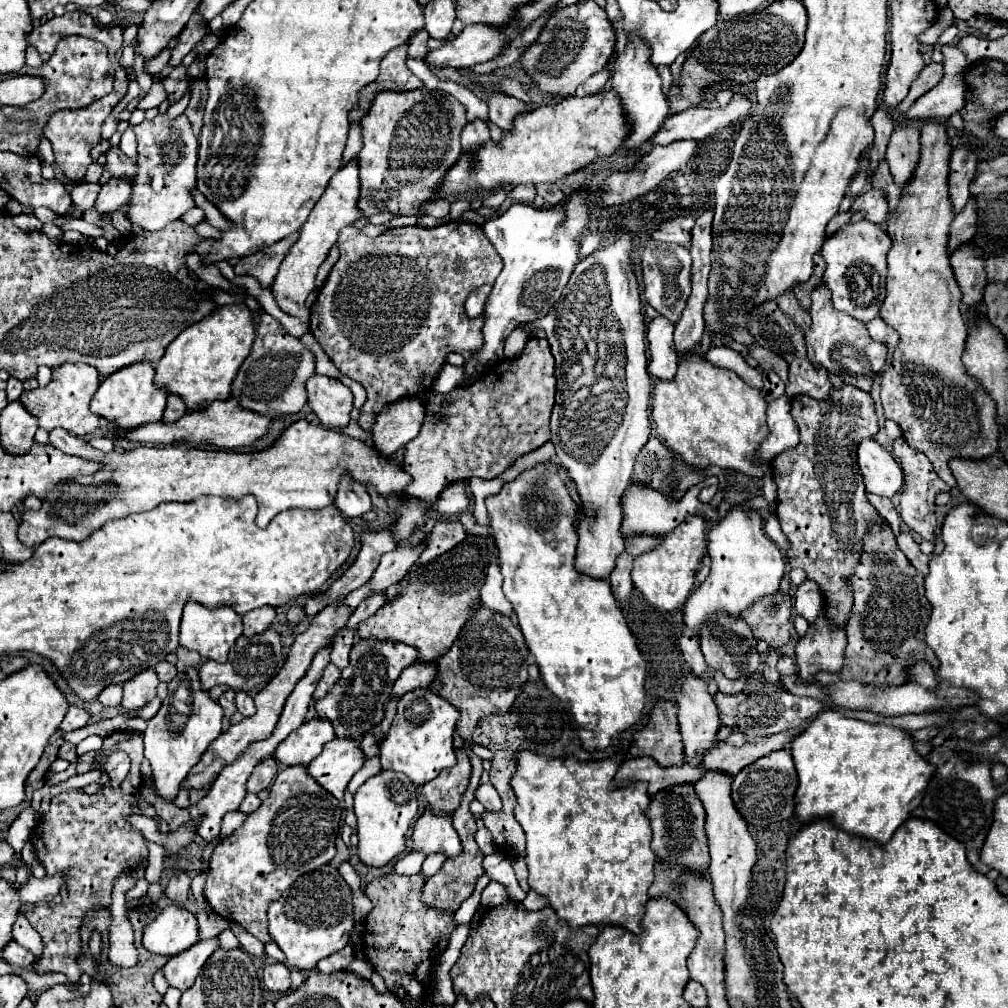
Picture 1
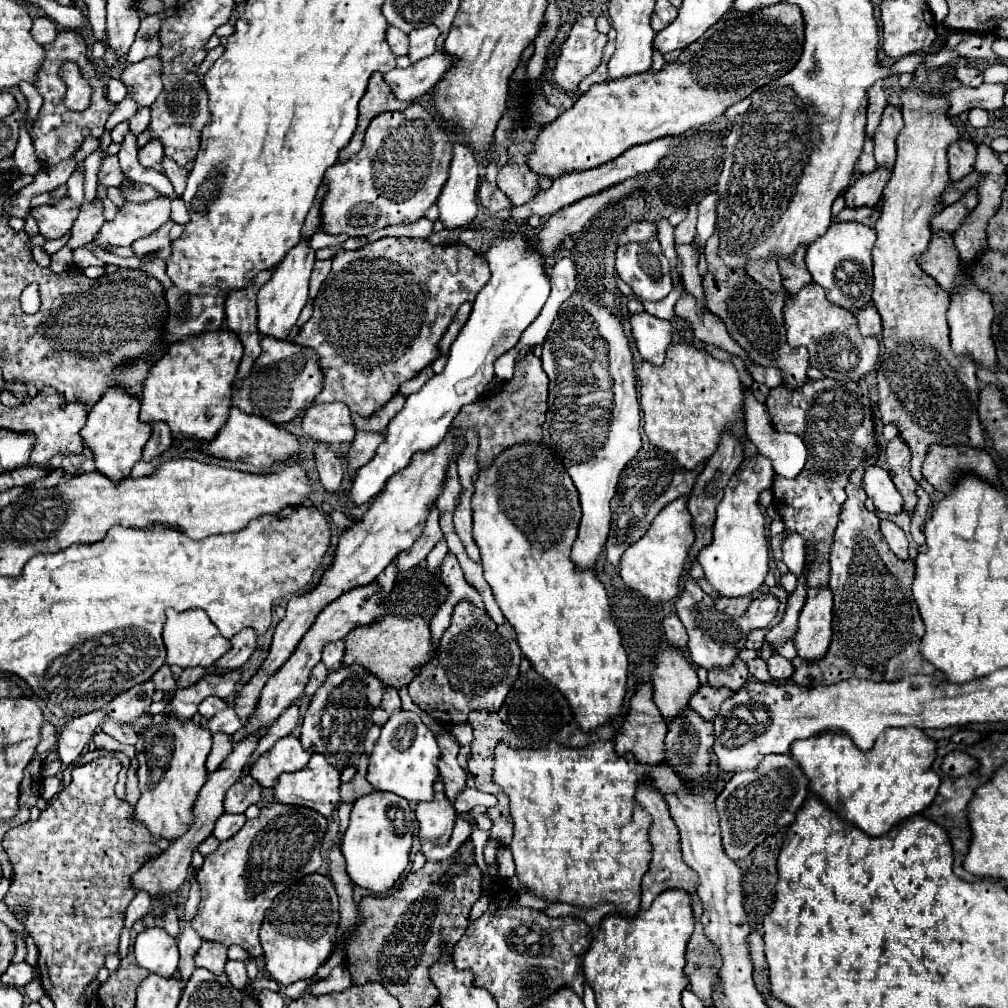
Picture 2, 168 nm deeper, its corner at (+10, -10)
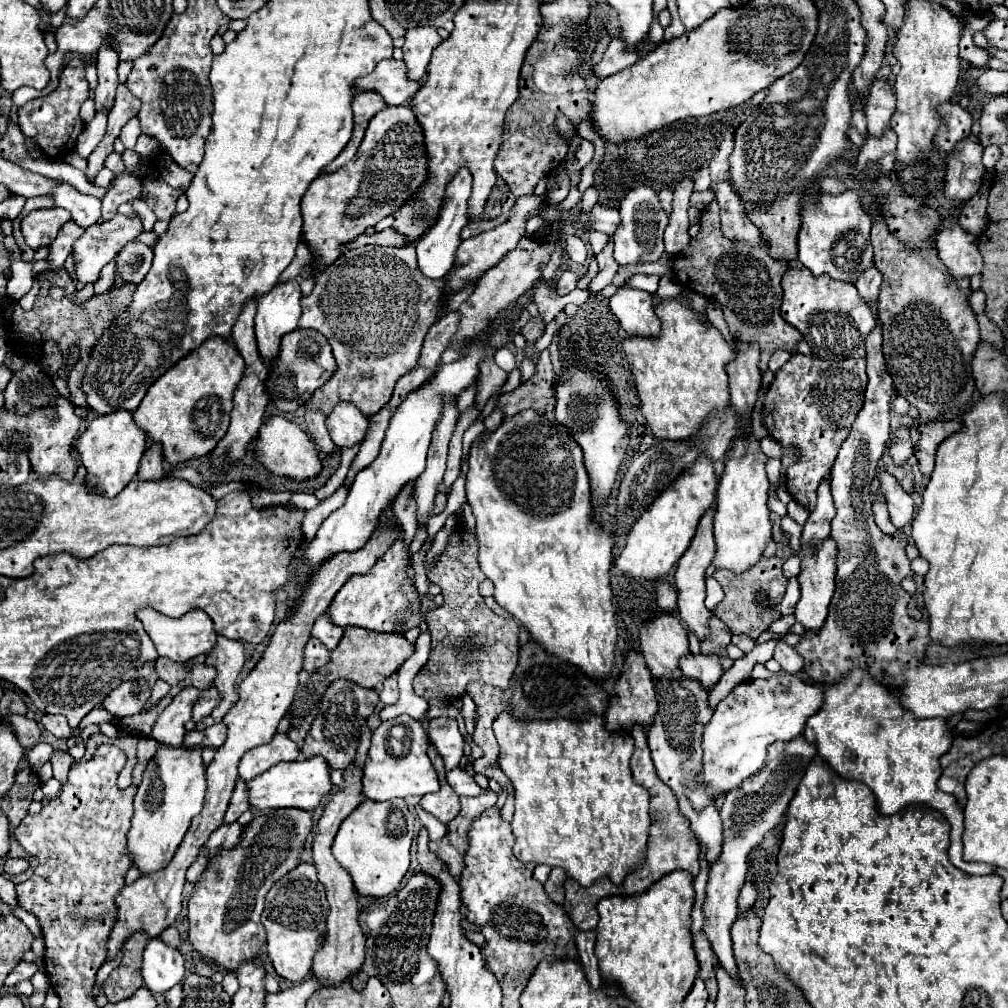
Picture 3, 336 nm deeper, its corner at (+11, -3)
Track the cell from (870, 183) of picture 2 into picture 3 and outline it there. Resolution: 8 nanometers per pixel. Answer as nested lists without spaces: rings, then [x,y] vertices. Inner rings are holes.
[[[887,128],[879,138],[867,136],[857,156],[857,168],[867,168],[867,162],[875,162],[881,166],[881,172],[889,174],[895,166],[895,150],[897,150],[897,136],[891,128]]]

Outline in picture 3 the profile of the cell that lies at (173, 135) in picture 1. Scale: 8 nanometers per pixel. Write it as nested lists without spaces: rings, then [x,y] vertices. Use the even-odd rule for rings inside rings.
[[[117,214],[115,218],[111,220],[105,220],[101,226],[99,224],[93,224],[91,228],[85,230],[85,234],[73,244],[73,262],[75,262],[75,276],[81,284],[95,284],[99,278],[101,278],[101,270],[105,264],[109,264],[117,252],[131,240],[135,240],[139,234],[143,232],[143,226],[141,226],[141,218],[139,216],[123,216],[123,214]]]

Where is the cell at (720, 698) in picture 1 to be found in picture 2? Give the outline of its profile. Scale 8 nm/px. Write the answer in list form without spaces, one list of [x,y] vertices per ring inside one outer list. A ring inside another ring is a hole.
[[[704,685],[696,691],[696,695],[690,699],[690,707],[700,713],[702,719],[712,721],[720,709],[720,705],[734,695],[730,689],[712,689],[710,685]]]

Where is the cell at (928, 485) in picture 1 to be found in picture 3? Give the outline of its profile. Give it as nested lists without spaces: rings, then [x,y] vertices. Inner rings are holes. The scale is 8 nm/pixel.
[[[897,426],[897,430],[891,434],[891,440],[889,440],[889,452],[895,460],[897,466],[903,466],[907,462],[907,458],[911,456],[913,452],[913,442],[911,442],[911,436],[909,436],[909,428],[907,426]]]

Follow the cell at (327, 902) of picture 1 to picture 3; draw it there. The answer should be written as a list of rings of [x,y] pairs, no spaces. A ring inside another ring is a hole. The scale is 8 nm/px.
[[[301,862],[293,872],[285,874],[265,896],[265,910],[261,922],[267,932],[267,952],[275,966],[275,972],[291,982],[303,982],[311,976],[313,954],[321,948],[325,936],[325,918],[329,904],[325,886],[317,880],[313,864]]]

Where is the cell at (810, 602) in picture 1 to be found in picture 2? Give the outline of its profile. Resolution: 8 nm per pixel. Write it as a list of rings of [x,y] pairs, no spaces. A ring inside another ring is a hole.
[[[788,535],[784,541],[784,563],[798,579],[804,571],[804,539],[800,535]]]

